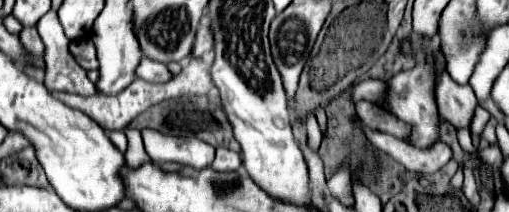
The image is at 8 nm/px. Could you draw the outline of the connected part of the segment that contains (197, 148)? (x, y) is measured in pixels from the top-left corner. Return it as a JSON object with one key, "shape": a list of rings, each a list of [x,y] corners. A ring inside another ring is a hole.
{"shape":[[[143,131],[145,151],[155,163],[179,163],[183,167],[205,169],[215,157],[215,149],[199,139],[179,139],[159,131]]]}

